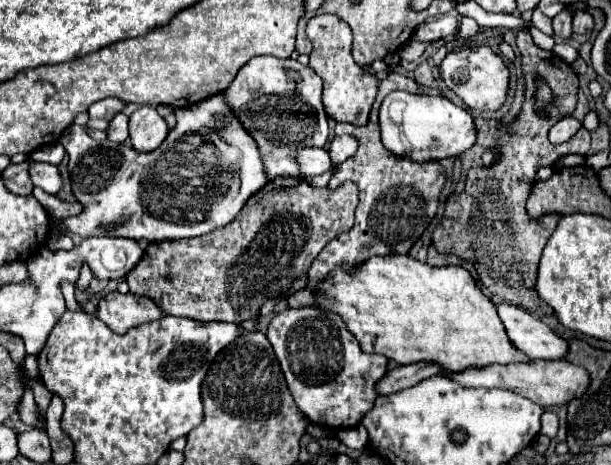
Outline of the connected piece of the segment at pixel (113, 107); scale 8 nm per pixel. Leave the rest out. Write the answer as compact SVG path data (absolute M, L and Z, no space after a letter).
M105 98L105 100L99 100L99 102L91 104L87 128L105 130L107 124L111 122L111 118L113 118L115 114L119 114L125 106L127 106L127 102L121 100L121 98Z

